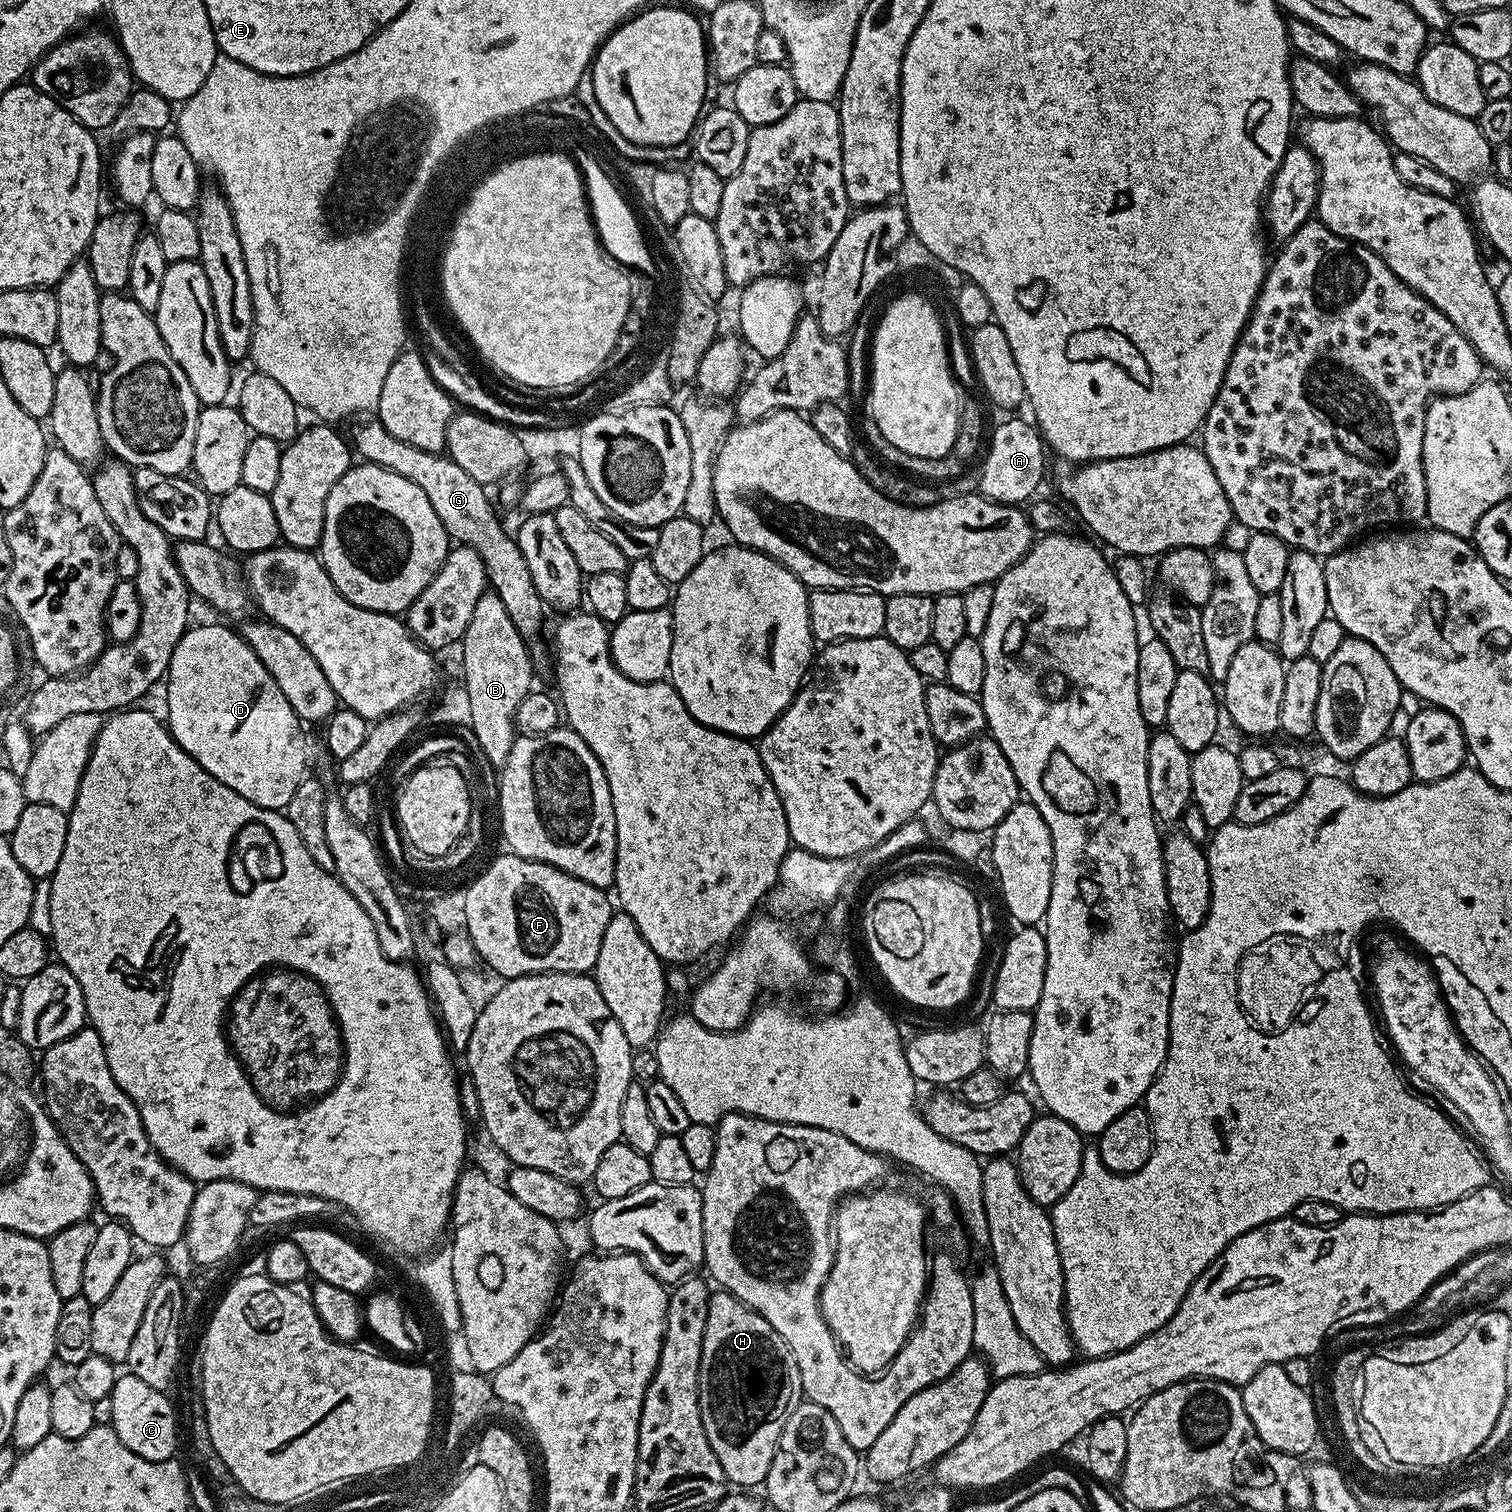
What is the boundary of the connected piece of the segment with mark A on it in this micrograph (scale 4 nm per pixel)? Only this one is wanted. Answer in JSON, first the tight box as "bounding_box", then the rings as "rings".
{"bounding_box":[979,420,1046,506],"rings":[[[1008,420],[1005,424],[998,425],[993,432],[991,429],[990,440],[991,436],[992,445],[987,445],[988,457],[985,458],[984,469],[980,472],[979,495],[985,496],[987,500],[992,500],[996,504],[1010,504],[1013,506],[1020,506],[1031,501],[1039,493],[1036,491],[1039,490],[1040,483],[1044,480],[1044,452],[1046,453],[1046,445],[1037,425],[1032,422],[1027,424],[1024,420]]]}

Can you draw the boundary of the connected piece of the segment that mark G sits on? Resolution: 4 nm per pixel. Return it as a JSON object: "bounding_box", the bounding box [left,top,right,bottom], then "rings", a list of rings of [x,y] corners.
{"bounding_box":[350,418,544,662],"rings":[[[364,418],[352,428],[350,444],[355,455],[361,461],[377,464],[394,474],[402,474],[402,478],[410,478],[426,498],[430,498],[430,506],[434,506],[434,514],[442,522],[449,541],[457,545],[468,545],[481,556],[485,564],[487,583],[491,591],[502,598],[502,606],[506,606],[506,614],[510,614],[510,622],[522,634],[522,638],[530,645],[533,661],[540,662],[544,656],[544,644],[540,641],[540,631],[544,628],[544,599],[534,586],[534,578],[530,578],[530,566],[526,566],[526,558],[522,558],[522,550],[511,535],[504,533],[504,528],[496,518],[496,512],[488,501],[485,485],[479,484],[451,456],[439,452],[418,450],[418,446],[410,446],[410,442],[402,442],[402,438],[394,438],[386,426],[378,418]]]}

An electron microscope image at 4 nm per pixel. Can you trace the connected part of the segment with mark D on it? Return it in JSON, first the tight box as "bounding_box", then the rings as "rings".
{"bounding_box":[166,624,308,810],"rings":[[[200,624],[197,628],[196,625],[189,627],[184,637],[178,642],[178,646],[174,646],[174,654],[170,658],[166,677],[167,684],[168,716],[166,715],[166,727],[178,742],[178,746],[182,746],[182,750],[186,754],[190,754],[198,762],[198,766],[202,766],[214,778],[218,778],[218,782],[230,786],[230,790],[234,790],[234,794],[242,794],[242,798],[254,802],[254,806],[277,810],[287,809],[294,790],[298,790],[300,783],[306,779],[304,767],[308,764],[308,752],[304,749],[305,725],[302,723],[300,715],[290,706],[290,702],[286,702],[286,694],[282,694],[282,690],[278,690],[278,682],[274,682],[270,670],[266,670],[266,666],[262,666],[258,654],[254,654],[254,650],[250,650],[243,635],[239,631],[231,632],[230,629],[223,628],[220,624]]]}

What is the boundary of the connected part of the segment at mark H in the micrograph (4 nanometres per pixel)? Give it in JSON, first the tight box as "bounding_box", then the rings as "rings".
{"bounding_box":[698,1290,805,1485],"rings":[[[723,1290],[713,1291],[708,1298],[706,1330],[702,1338],[702,1358],[698,1374],[698,1398],[706,1438],[718,1462],[722,1462],[722,1470],[729,1481],[733,1485],[763,1485],[768,1479],[778,1438],[790,1414],[794,1414],[794,1410],[805,1399],[802,1374],[782,1334],[778,1334],[778,1330],[774,1330],[774,1326],[770,1326],[770,1322],[766,1322],[762,1314],[753,1312],[737,1296]]]}

